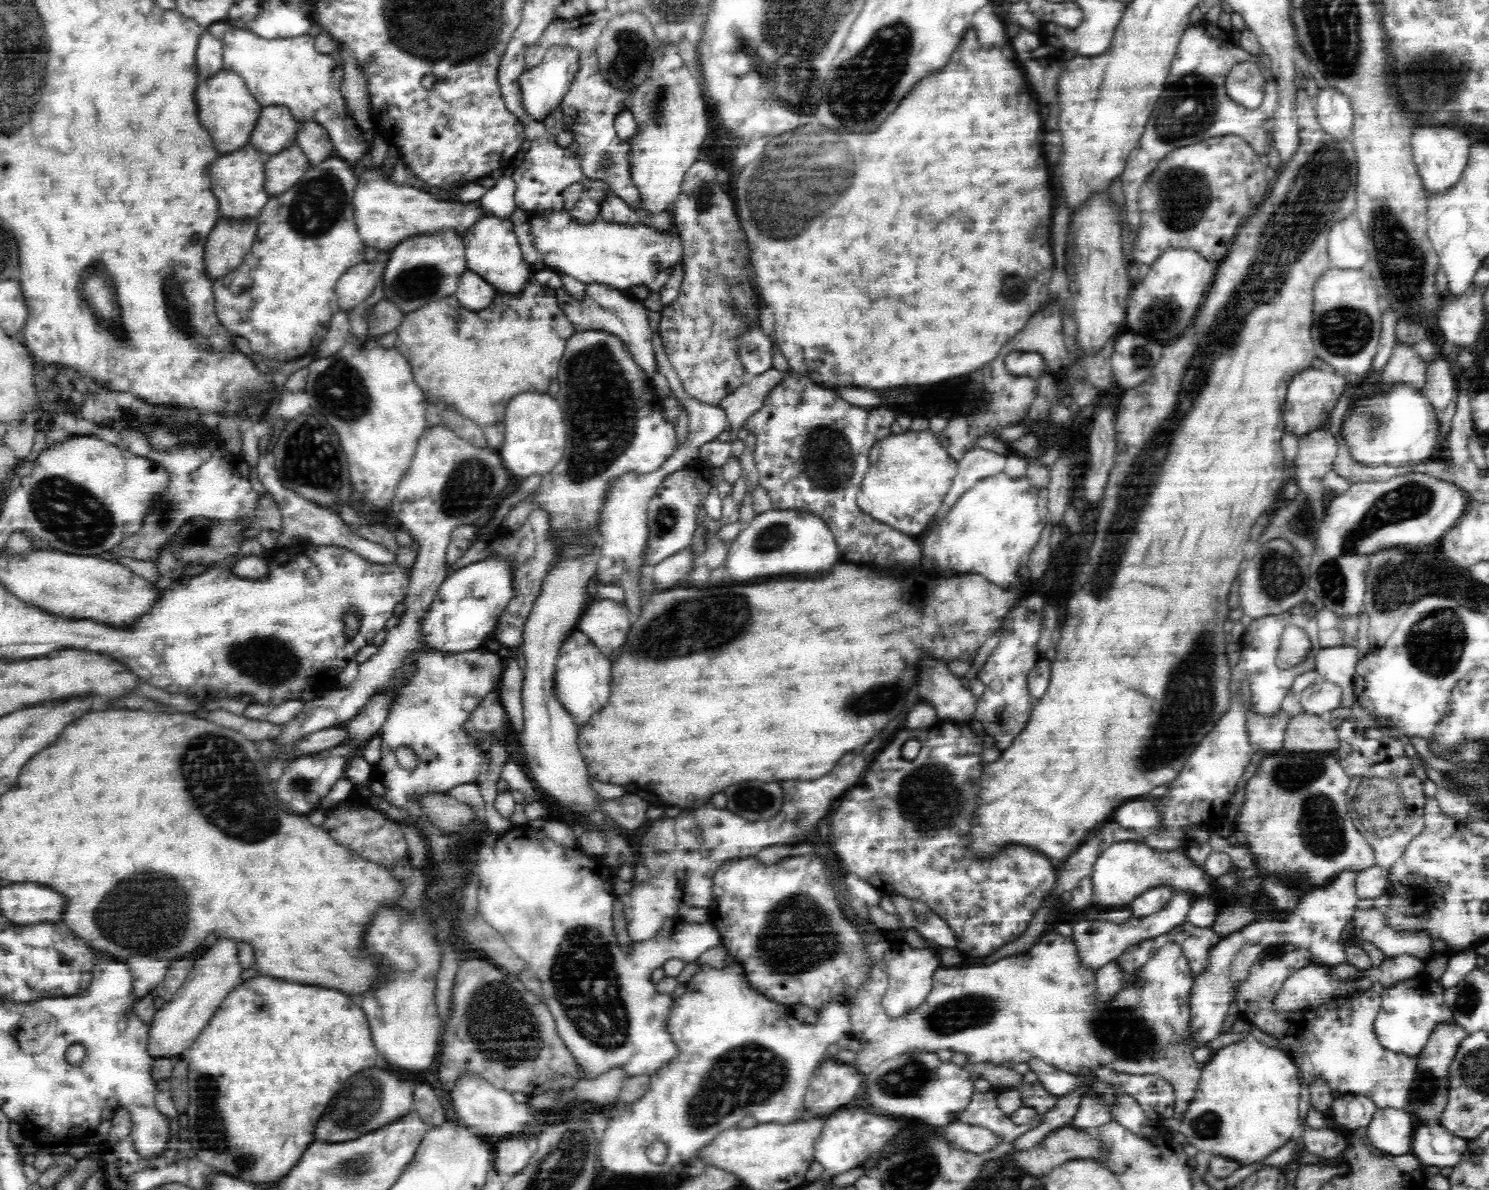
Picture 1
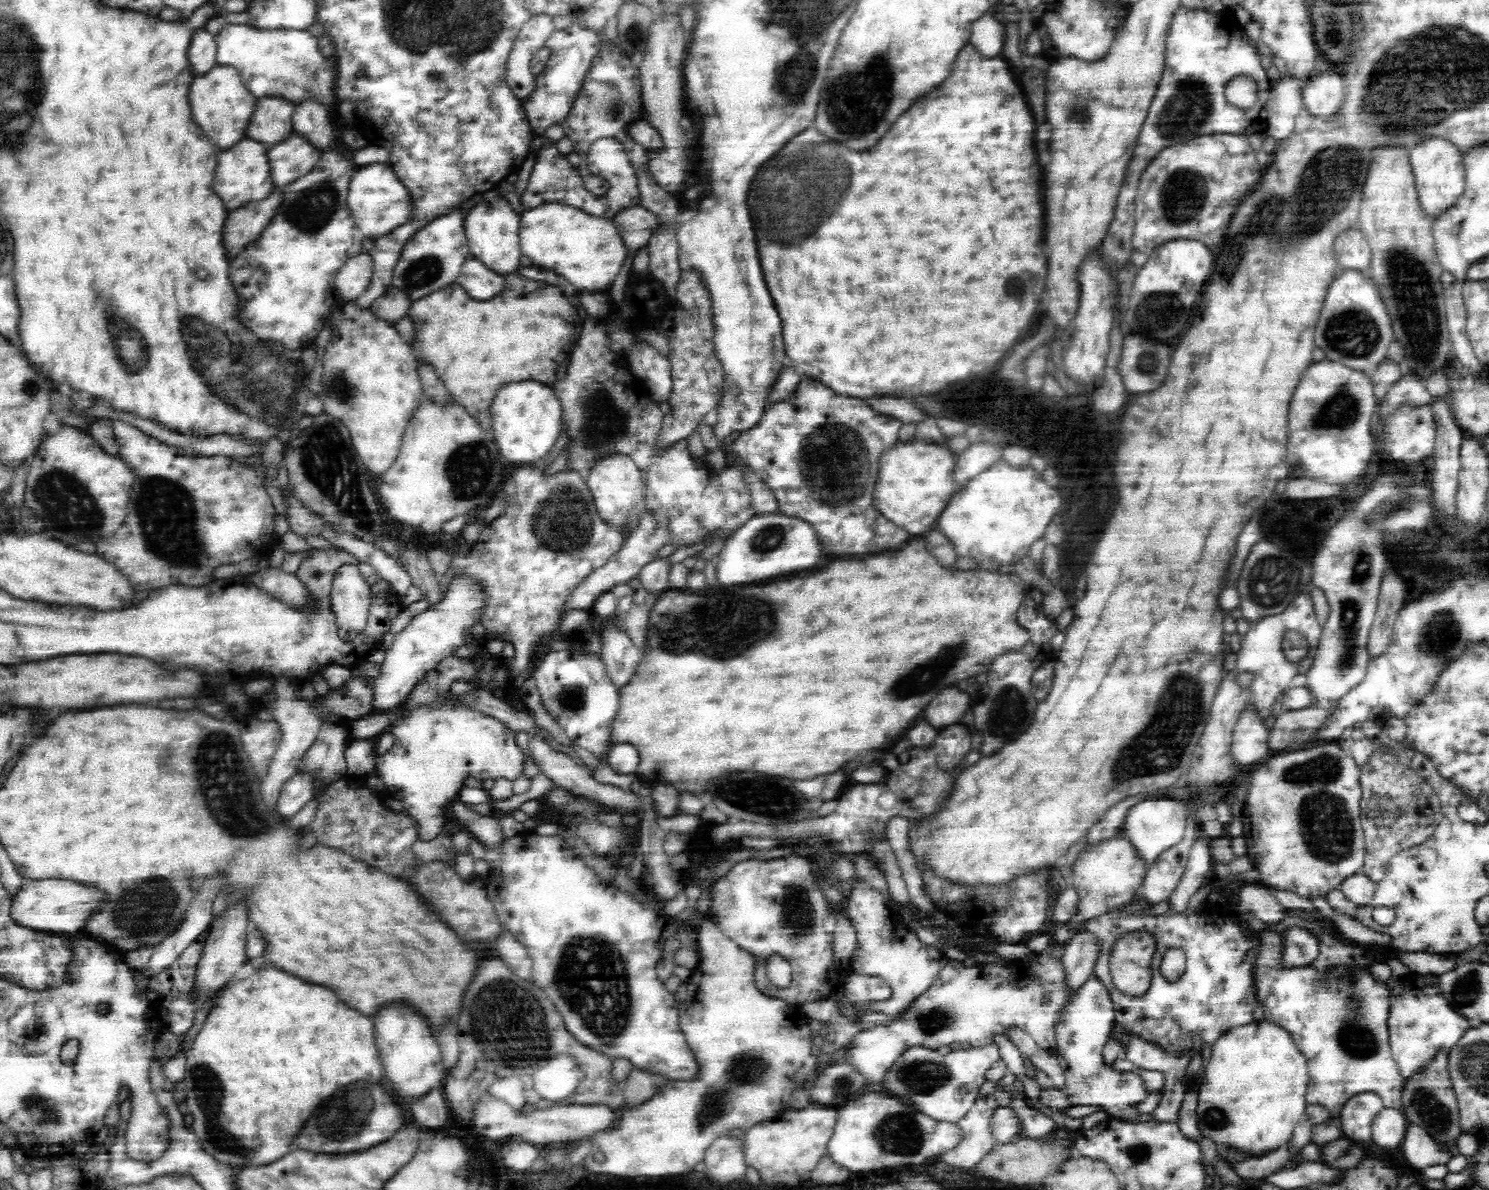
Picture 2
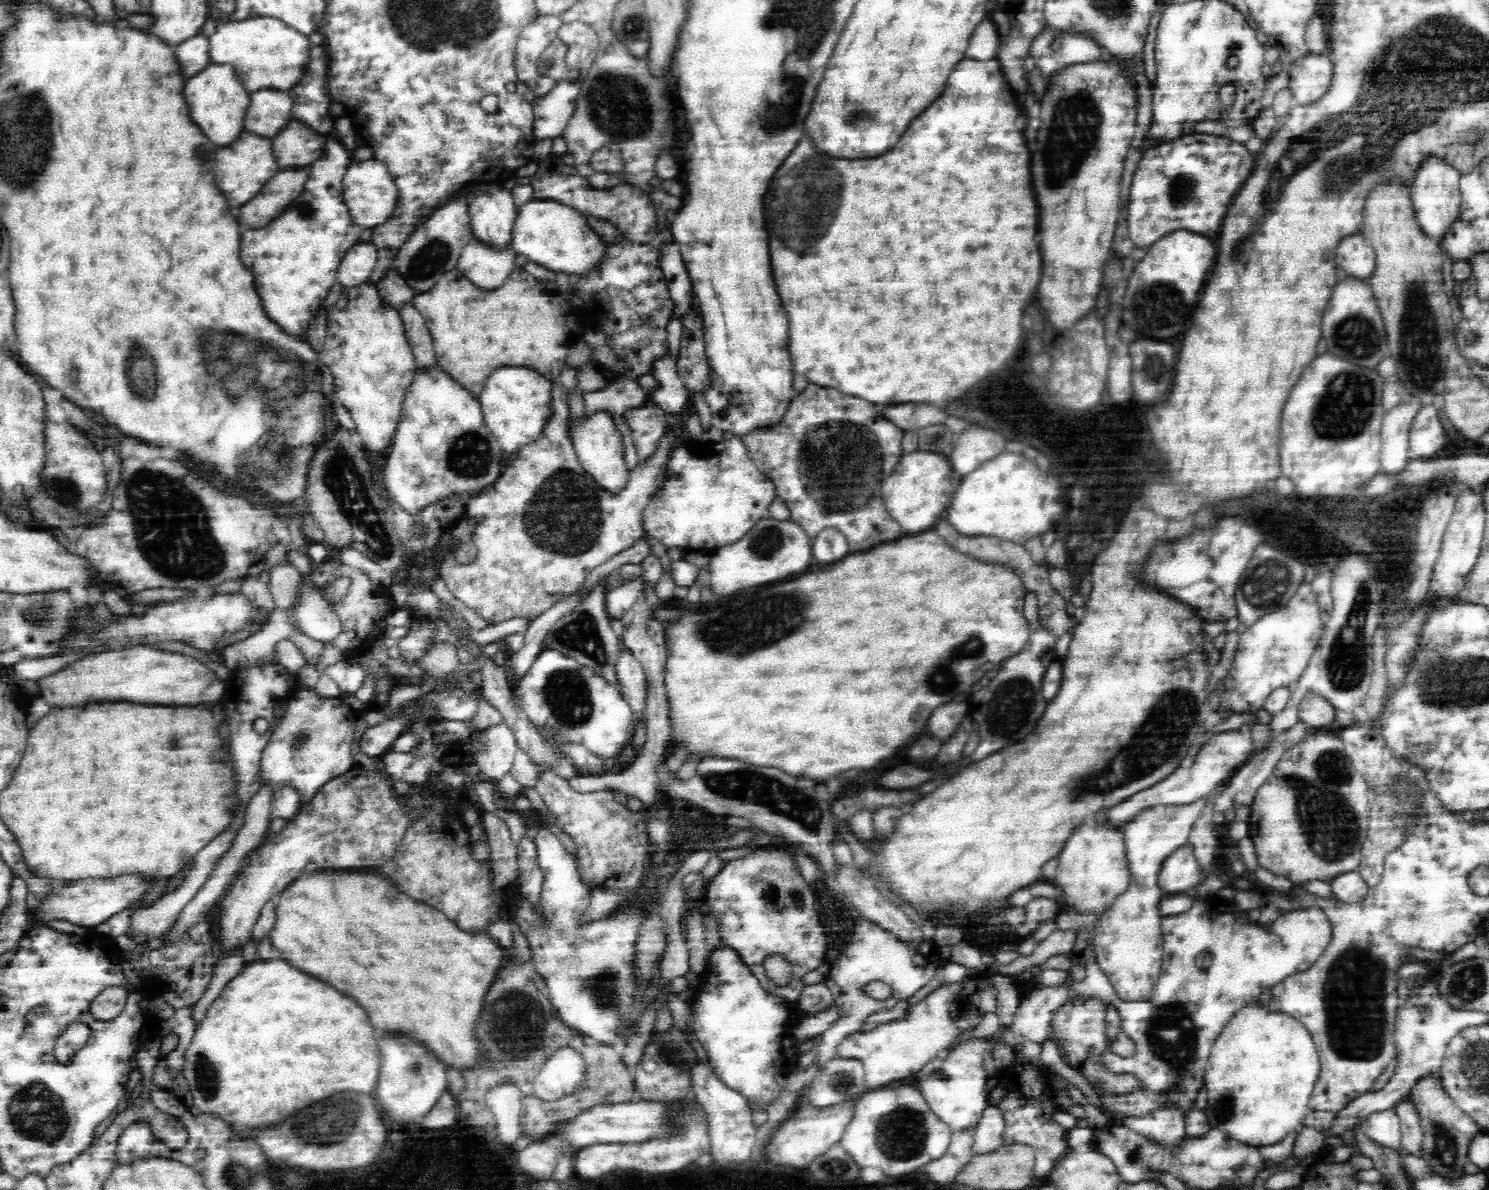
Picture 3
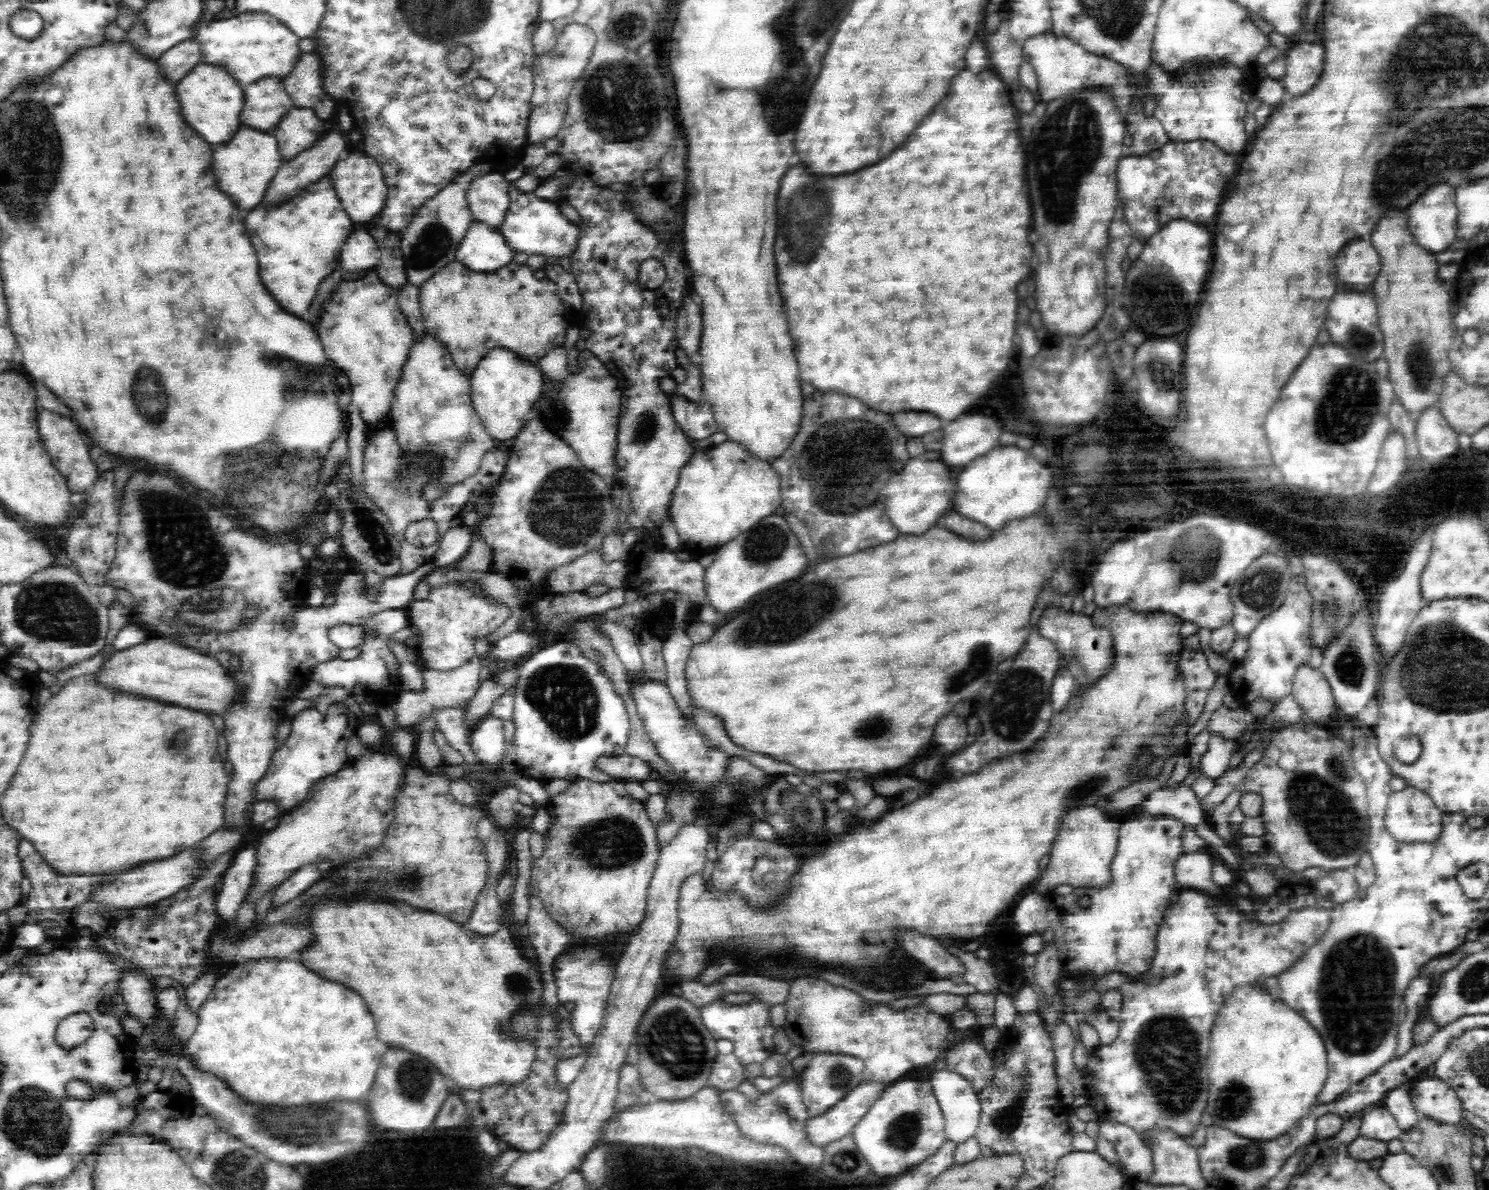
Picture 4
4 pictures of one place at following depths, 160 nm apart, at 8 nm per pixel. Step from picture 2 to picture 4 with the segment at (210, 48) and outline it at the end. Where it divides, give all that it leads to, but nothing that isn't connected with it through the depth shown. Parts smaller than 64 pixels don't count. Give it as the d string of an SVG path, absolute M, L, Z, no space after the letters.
M196 38L183 40L169 48L158 60L166 80L178 82L190 68L201 62L201 48Z

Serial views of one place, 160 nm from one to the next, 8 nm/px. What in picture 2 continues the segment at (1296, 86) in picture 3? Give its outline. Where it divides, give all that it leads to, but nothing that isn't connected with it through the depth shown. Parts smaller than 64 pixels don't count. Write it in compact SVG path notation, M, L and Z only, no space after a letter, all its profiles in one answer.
M1328 70L1320 74L1315 72L1307 81L1302 80L1302 98L1304 108L1312 116L1321 116L1326 121L1334 112L1338 112L1343 102L1344 84L1340 74Z

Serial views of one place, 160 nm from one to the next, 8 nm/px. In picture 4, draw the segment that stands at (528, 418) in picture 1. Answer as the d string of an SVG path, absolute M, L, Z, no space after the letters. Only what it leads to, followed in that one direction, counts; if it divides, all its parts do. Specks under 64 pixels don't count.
M492 350L471 373L471 400L489 435L500 442L512 440L526 426L525 416L542 396L546 380L528 360L510 350Z

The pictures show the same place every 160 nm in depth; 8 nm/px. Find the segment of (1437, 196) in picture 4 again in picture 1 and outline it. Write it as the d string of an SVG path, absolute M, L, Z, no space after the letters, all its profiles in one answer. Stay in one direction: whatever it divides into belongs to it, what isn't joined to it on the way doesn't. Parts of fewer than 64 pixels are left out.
M1415 125L1411 136L1411 149L1423 187L1432 195L1440 195L1457 183L1469 159L1470 140L1456 127Z

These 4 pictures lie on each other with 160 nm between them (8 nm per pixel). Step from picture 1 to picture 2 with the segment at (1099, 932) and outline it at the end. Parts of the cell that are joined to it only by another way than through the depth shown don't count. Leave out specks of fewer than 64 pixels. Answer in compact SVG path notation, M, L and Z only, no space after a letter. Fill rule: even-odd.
M1199 831L1189 852L1184 872L1168 900L1168 911L1173 913L1188 911L1190 899L1203 887L1206 874L1212 872L1214 860L1210 856L1208 841L1209 839ZM1080 928L1063 945L1061 961L1066 971L1065 982L1069 988L1078 990L1090 977L1099 957L1097 938L1085 928Z

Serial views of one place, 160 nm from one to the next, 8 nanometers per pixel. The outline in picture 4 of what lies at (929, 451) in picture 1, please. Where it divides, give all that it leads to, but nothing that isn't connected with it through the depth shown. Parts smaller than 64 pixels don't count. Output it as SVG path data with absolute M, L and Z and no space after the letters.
M922 454L910 457L906 466L886 480L886 488L880 494L885 497L885 511L894 526L902 534L924 534L940 519L948 514L948 506L952 504L956 492L954 482L950 478L947 464L940 460L924 460Z

